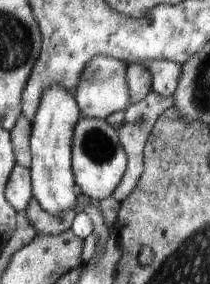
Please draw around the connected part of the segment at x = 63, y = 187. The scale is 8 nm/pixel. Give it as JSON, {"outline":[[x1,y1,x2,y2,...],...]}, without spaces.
{"outline":[[52,84,40,94,40,104,36,106,36,118,32,118,30,123,31,185,36,202,48,214,73,210,76,204,78,194,72,172,72,140,74,140,74,126,80,115,74,96,62,86]]}

